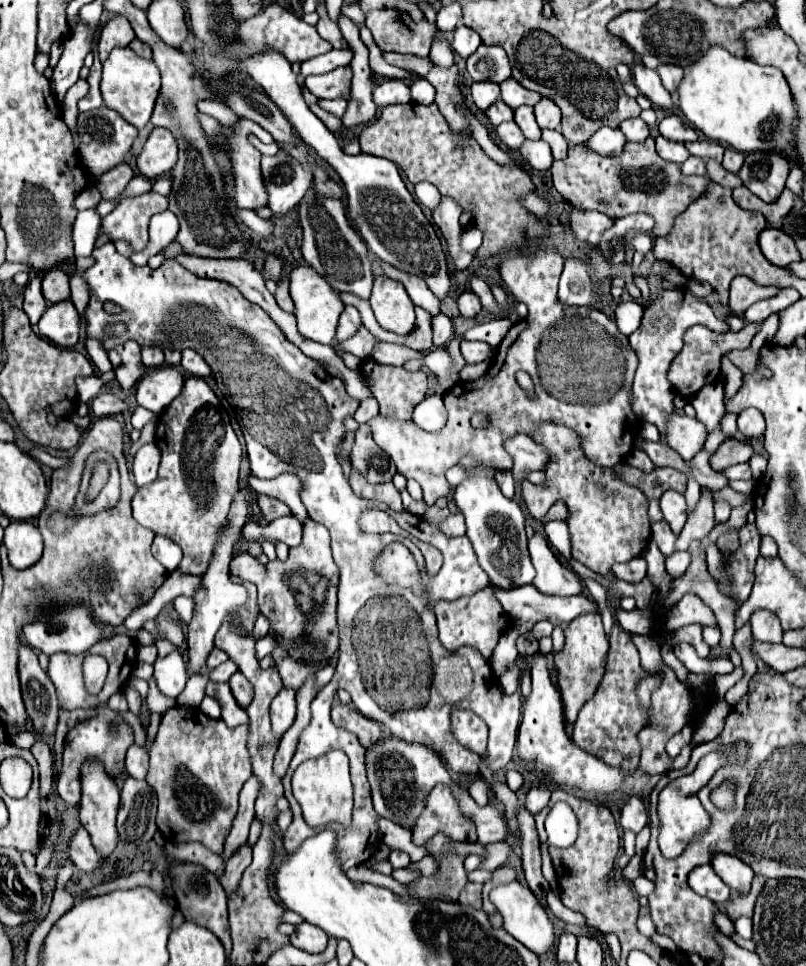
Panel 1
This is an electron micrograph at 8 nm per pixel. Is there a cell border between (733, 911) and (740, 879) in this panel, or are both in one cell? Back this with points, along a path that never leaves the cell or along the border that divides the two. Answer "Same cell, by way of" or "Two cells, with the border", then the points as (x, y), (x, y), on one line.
Two cells, with the border (732, 892), (739, 892), (739, 895), (747, 894), (750, 891), (751, 883), (755, 875)

